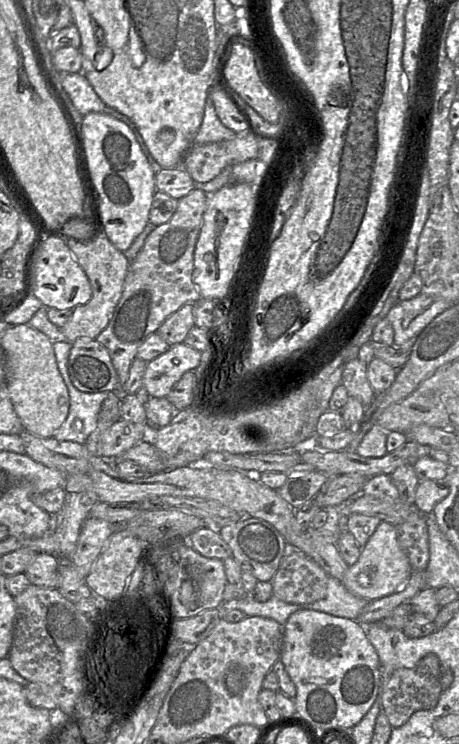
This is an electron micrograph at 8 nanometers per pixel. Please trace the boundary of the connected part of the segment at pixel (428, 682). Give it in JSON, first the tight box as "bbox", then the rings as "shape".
{"bbox":[382,653,443,728],"shape":[[[429,653],[414,668],[399,668],[390,676],[383,686],[382,712],[386,715],[392,728],[404,725],[419,710],[435,708],[443,691],[440,683],[441,664],[437,655]]]}

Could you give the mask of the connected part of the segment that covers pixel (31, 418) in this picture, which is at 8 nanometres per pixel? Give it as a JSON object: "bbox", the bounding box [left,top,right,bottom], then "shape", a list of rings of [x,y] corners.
{"bbox":[2,324,70,438],"shape":[[[30,324],[10,327],[2,338],[6,383],[14,410],[24,431],[41,438],[53,437],[70,409],[68,389],[58,369],[53,344],[44,333]]]}

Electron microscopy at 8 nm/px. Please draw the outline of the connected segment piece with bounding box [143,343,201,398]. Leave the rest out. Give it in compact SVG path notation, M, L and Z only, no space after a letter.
M184 344L170 345L170 348L147 363L143 386L151 397L165 398L183 374L195 370L201 360L201 352Z

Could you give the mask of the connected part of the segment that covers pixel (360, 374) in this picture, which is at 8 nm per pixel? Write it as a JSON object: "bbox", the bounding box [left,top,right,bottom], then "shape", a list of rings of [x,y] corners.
{"bbox":[341,358,376,407],"shape":[[[358,358],[352,359],[345,365],[341,383],[349,396],[357,398],[366,407],[372,403],[376,395],[367,378],[367,364]]]}

